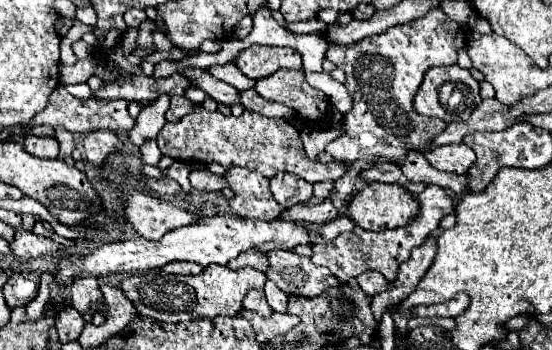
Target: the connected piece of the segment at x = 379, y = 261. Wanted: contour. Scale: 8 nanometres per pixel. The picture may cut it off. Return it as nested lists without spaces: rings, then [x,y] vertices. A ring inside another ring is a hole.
[[[429,185],[423,193],[419,193],[417,203],[419,203],[419,213],[405,227],[387,229],[381,233],[363,231],[361,227],[355,227],[351,233],[341,233],[333,241],[313,245],[313,257],[311,257],[313,263],[327,267],[343,283],[353,283],[353,277],[357,277],[365,271],[379,271],[387,281],[393,283],[397,279],[399,265],[409,259],[411,249],[421,245],[425,241],[425,237],[433,229],[439,227],[441,219],[453,211],[453,199],[445,193],[445,189],[441,189],[437,185]]]

